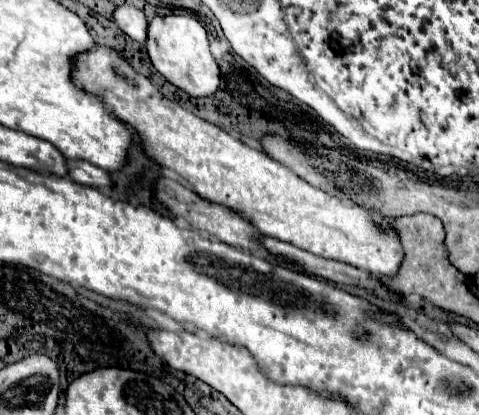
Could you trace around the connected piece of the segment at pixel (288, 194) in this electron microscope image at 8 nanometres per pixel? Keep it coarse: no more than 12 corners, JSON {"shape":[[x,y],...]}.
{"shape":[[96,45],[72,83],[260,235],[372,275],[398,233],[166,99]]}

